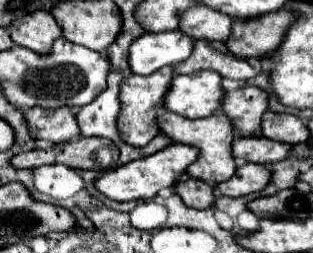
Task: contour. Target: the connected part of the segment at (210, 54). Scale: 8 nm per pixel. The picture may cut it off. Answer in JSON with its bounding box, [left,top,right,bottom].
[173,40,261,80]

